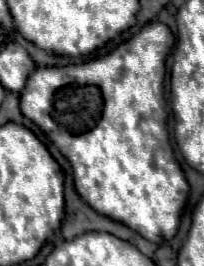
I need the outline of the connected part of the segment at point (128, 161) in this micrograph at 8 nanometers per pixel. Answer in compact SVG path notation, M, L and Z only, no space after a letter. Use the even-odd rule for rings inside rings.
M149 22L143 26L139 34L131 40L121 44L111 54L97 58L77 66L61 66L61 68L36 68L27 82L27 88L21 92L21 112L29 120L33 120L49 140L61 150L61 154L71 162L75 190L77 194L99 214L117 220L131 230L139 232L143 238L151 242L165 242L177 234L179 214L187 200L187 180L183 176L181 166L177 164L173 150L169 146L167 134L167 112L165 112L165 98L163 98L163 82L165 82L165 56L173 46L175 36L167 24ZM67 84L91 84L101 88L103 94L103 110L99 120L91 120L91 128L83 134L71 134L61 128L51 118L53 108L53 94L57 88Z

